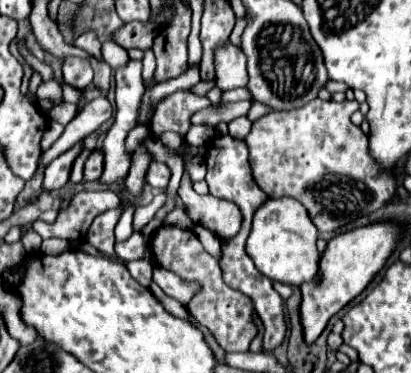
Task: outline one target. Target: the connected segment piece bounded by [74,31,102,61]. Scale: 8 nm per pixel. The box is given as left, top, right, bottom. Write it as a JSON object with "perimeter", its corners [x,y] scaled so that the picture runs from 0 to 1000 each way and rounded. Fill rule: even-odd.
{"perimeter":[[[214,83],[214,88],[195,94],[195,99],[180,110],[180,121],[185,121],[185,126],[195,126],[195,131],[204,131],[204,137],[209,137],[219,153],[229,153],[229,158],[243,158],[243,164],[248,164],[243,110],[234,105],[234,94],[229,94],[224,83]]]}

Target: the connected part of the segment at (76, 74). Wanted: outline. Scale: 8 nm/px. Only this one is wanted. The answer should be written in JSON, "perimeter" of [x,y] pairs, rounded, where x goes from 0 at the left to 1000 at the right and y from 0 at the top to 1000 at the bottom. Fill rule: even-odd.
{"perimeter":[[[165,153],[151,174],[156,217],[175,228],[180,239],[209,239],[224,228],[224,180],[214,158],[190,158],[190,153]]]}

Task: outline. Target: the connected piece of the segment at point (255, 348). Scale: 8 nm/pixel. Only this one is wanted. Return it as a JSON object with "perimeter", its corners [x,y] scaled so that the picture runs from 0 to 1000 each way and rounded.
{"perimeter":[[[623,834],[616,836],[613,842],[618,866],[628,877],[628,895],[625,901],[616,909],[616,914],[608,922],[606,938],[611,944],[625,946],[637,941],[637,912],[640,912],[640,898],[642,898],[642,874],[637,869],[635,855],[630,853],[628,842]]]}

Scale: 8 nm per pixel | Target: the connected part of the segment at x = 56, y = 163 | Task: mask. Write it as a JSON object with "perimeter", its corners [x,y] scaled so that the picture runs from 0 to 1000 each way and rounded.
{"perimeter":[[[185,383],[175,399],[165,399],[161,410],[151,410],[146,421],[136,421],[136,426],[112,448],[107,491],[102,491],[102,507],[107,507],[107,512],[151,507],[151,501],[165,491],[175,432],[185,426],[185,416],[190,416],[195,405],[200,405],[200,383]]]}

